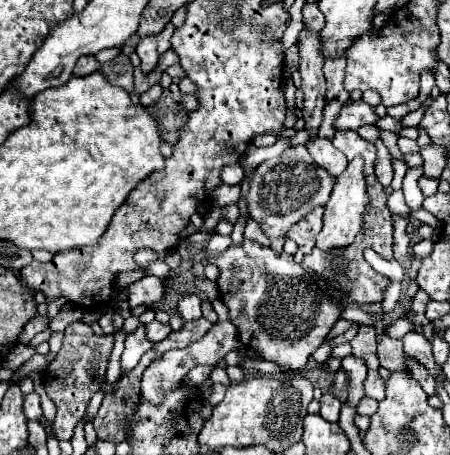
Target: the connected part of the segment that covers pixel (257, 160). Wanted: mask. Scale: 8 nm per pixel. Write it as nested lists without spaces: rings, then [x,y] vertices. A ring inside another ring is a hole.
[[[278,138],[278,142],[270,148],[256,148],[254,144],[250,144],[244,158],[240,158],[240,164],[244,166],[244,170],[250,170],[250,168],[262,164],[264,160],[278,158],[286,148],[290,148],[290,138]]]

